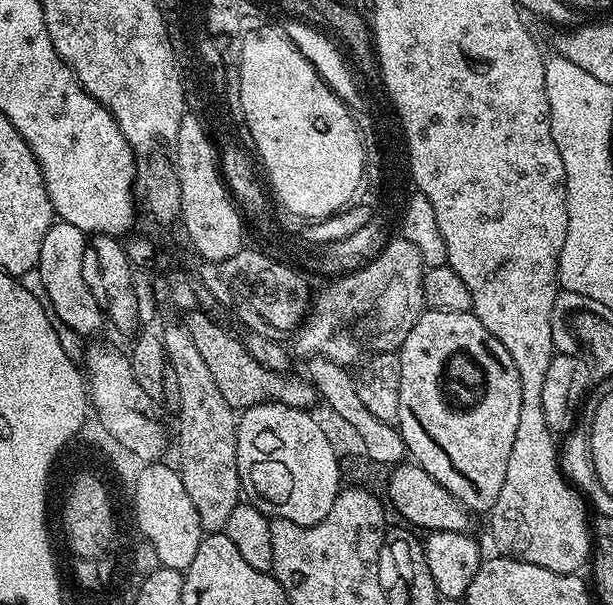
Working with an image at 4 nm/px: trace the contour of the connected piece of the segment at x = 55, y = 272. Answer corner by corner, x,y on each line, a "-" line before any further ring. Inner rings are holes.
55,221
44,236
44,245
40,249
40,261
37,269
43,277
44,289
47,290
49,310
54,311
65,325
76,334
89,337
93,331
104,327
104,307
90,292
86,280
86,263
88,267
88,239
76,225

